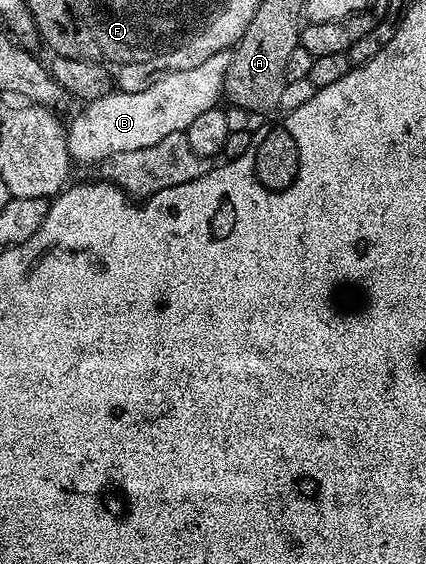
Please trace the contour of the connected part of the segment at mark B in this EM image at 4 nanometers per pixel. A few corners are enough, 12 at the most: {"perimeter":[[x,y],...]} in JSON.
{"perimeter":[[231,56],[89,100],[66,127],[97,165],[185,133],[219,106]]}

